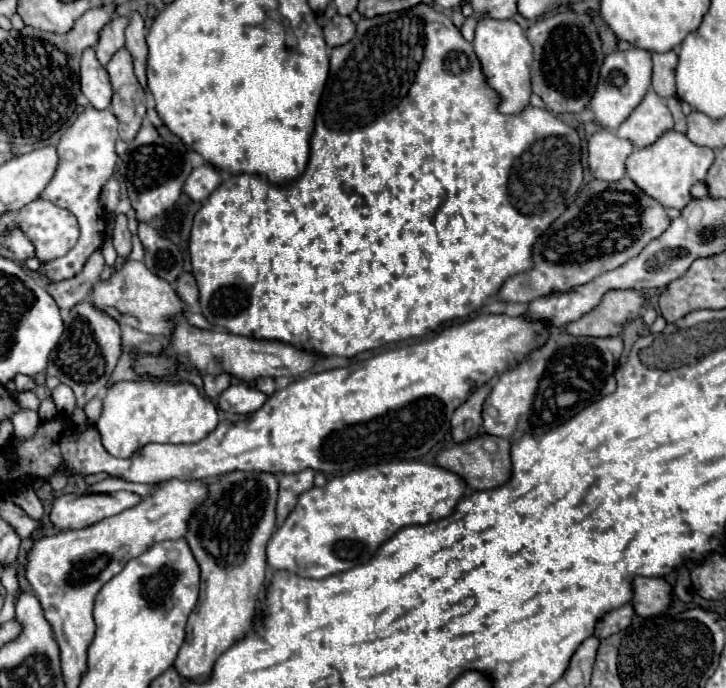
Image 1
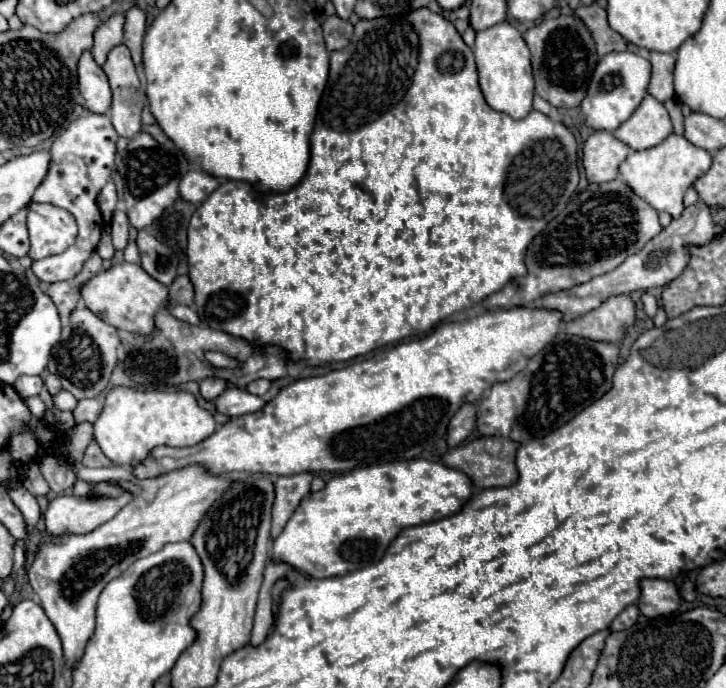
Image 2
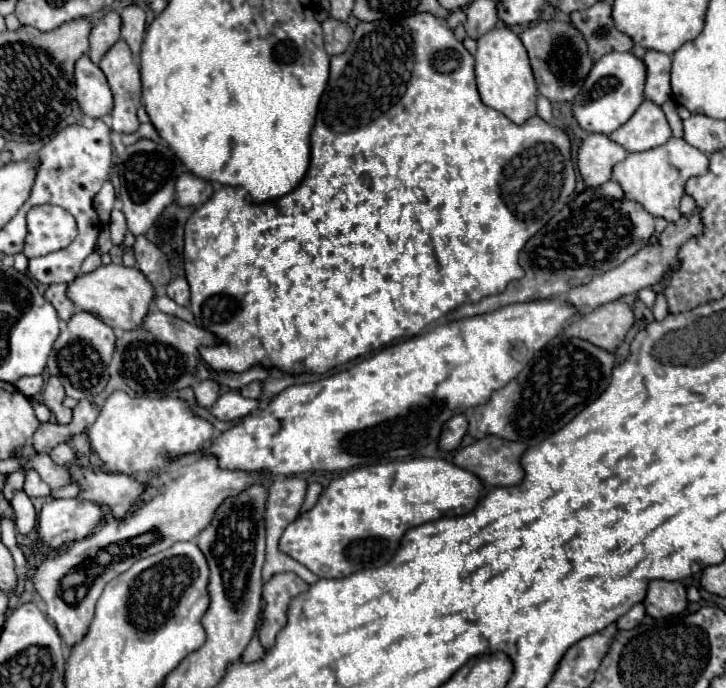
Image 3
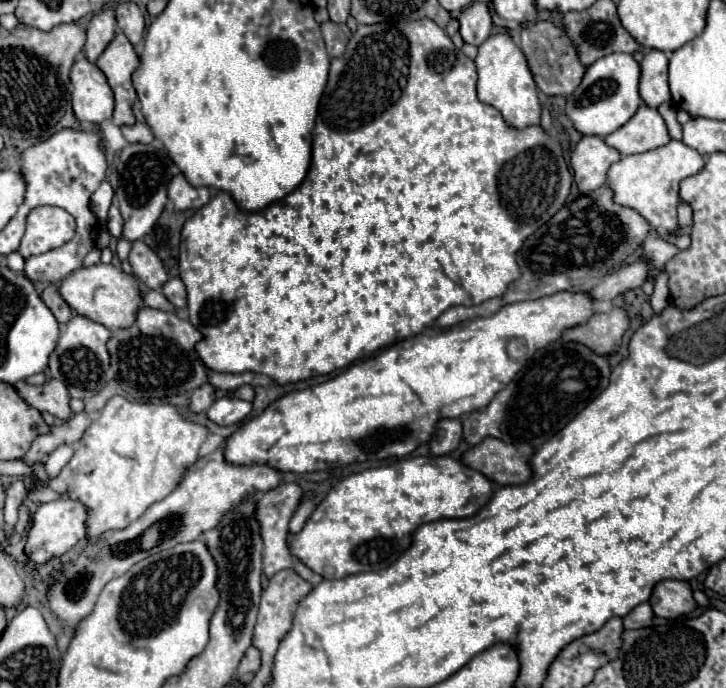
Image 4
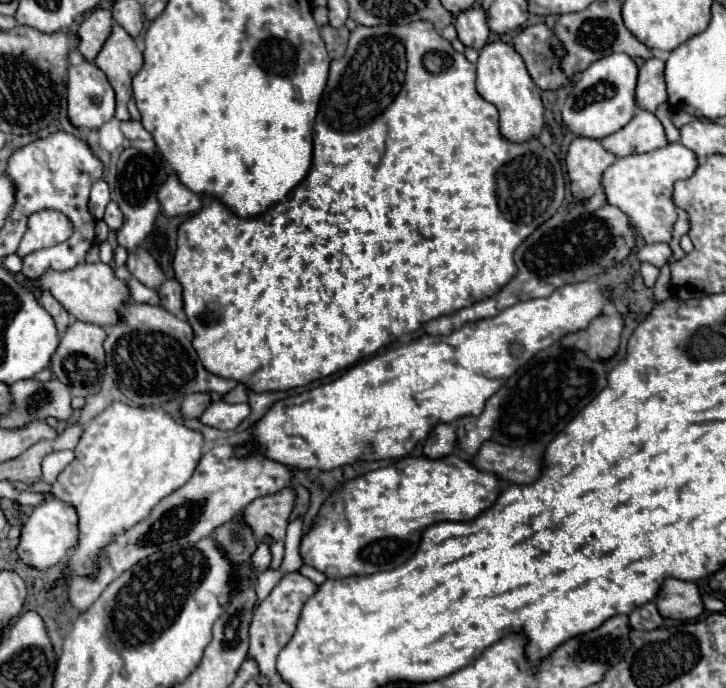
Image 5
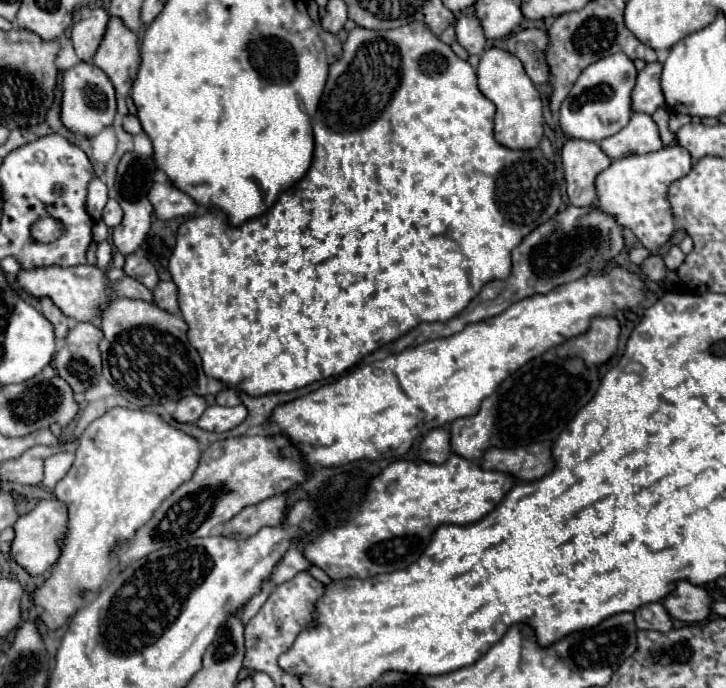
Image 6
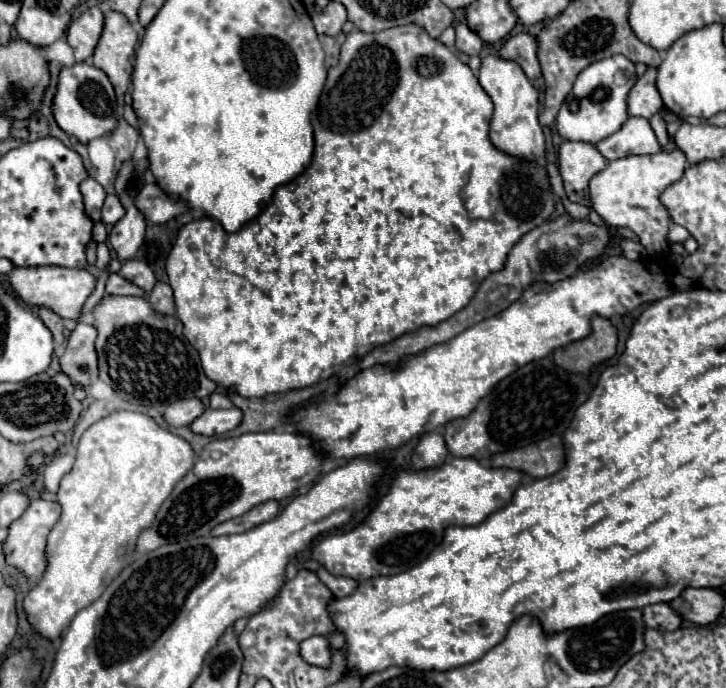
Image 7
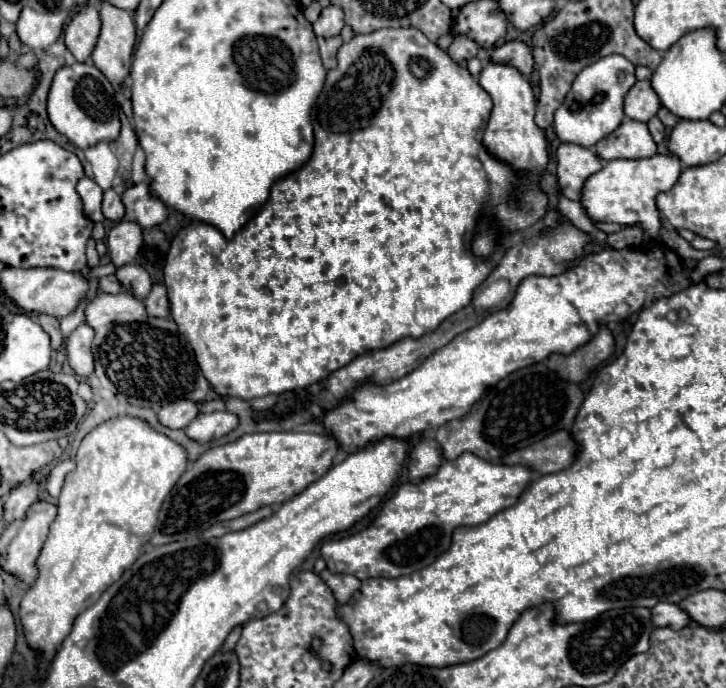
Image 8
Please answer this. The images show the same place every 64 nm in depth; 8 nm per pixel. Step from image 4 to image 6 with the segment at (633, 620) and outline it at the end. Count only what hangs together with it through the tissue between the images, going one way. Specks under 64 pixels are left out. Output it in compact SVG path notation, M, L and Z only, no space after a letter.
M652 602L646 606L640 606L634 612L636 628L638 630L658 630L658 632L668 632L672 628L672 618L668 616L666 608L660 602Z

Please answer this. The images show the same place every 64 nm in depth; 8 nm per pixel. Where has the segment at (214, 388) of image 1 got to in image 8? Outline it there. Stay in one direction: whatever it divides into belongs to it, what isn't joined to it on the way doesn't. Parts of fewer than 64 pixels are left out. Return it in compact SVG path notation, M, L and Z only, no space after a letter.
M178 400L158 412L158 420L168 428L186 428L198 416L198 404L192 400Z

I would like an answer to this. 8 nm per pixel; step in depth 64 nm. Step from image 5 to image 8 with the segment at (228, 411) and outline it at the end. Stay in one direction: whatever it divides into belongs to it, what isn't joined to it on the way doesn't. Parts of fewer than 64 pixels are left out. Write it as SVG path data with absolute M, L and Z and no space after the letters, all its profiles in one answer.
M232 412L198 414L186 428L186 434L198 442L212 442L238 426L238 416Z

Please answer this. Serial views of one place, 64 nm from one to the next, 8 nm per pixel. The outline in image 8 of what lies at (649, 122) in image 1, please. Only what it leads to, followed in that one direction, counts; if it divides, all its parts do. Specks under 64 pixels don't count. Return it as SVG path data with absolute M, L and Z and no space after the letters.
M624 120L610 136L602 138L594 152L600 160L616 160L616 158L650 158L656 154L656 142L644 122L638 120Z

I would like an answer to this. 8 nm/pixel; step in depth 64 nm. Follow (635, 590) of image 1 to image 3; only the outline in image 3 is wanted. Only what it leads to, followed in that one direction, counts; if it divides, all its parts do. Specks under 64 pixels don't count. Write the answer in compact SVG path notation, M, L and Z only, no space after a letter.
M650 580L642 604L646 608L646 614L652 618L666 618L666 616L680 614L688 606L686 588L680 582Z

